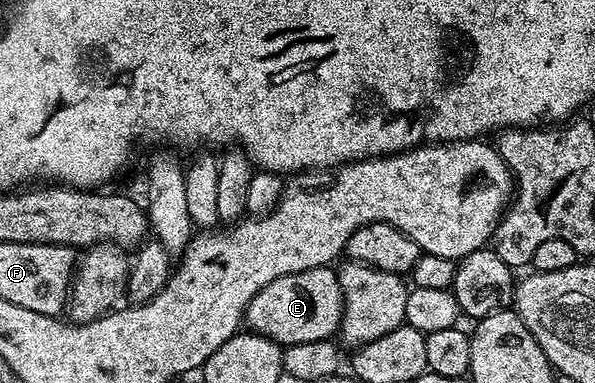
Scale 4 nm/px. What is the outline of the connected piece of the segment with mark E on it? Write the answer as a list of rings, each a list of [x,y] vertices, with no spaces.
[[[330,266],[317,269],[305,269],[301,273],[289,273],[285,277],[277,277],[253,297],[247,306],[245,323],[254,334],[269,337],[273,342],[284,348],[297,345],[301,341],[321,341],[331,339],[339,330],[339,322],[343,319],[343,294],[339,284],[339,276]]]

